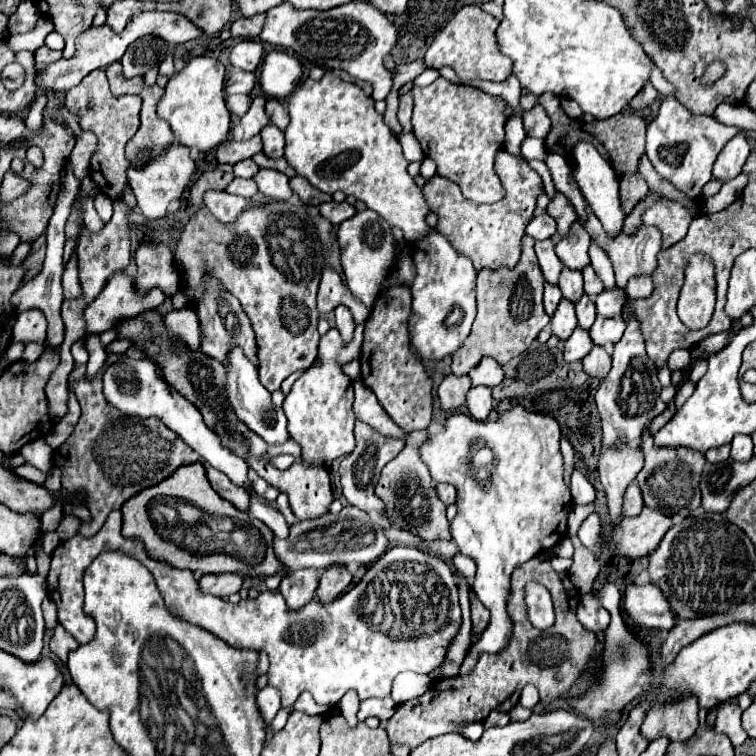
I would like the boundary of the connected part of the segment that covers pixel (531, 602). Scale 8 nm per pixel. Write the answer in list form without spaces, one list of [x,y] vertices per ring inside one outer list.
[[[527,584],[525,588],[529,622],[537,630],[547,630],[555,622],[555,612],[547,588],[541,584]]]

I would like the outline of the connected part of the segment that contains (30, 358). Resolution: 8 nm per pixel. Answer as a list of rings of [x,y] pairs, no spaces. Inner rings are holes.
[[[34,342],[28,343],[23,352],[22,359],[25,362],[26,362],[26,360],[29,363],[34,362],[35,360],[37,360],[37,358],[39,358],[39,356],[41,356],[43,351],[44,351],[43,345],[40,345],[40,344],[37,344]]]

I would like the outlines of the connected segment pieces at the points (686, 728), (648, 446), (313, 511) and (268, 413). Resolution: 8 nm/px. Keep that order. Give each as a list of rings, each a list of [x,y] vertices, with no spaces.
[[[691,696],[673,704],[657,704],[657,708],[651,708],[641,724],[641,734],[653,742],[659,736],[673,740],[689,740],[697,726],[697,700]]]
[[[643,428],[643,436],[641,436],[641,448],[645,454],[645,466],[643,470],[637,474],[637,484],[641,488],[643,494],[643,502],[647,508],[659,510],[667,516],[679,514],[683,510],[695,510],[701,504],[701,494],[699,494],[699,476],[703,472],[703,464],[705,464],[705,456],[697,450],[691,448],[669,448],[669,446],[655,446],[653,442],[653,434],[649,432],[649,428]]]
[[[249,458],[247,460],[249,466],[263,476],[269,484],[273,484],[275,488],[279,488],[281,492],[285,492],[289,496],[289,504],[293,514],[297,516],[297,520],[309,520],[309,518],[319,518],[327,512],[329,504],[333,502],[333,492],[331,492],[331,480],[329,480],[329,472],[321,466],[309,466],[303,464],[299,460],[293,462],[293,466],[289,470],[277,470],[269,460],[265,458]]]
[[[233,346],[227,354],[227,364],[225,364],[225,394],[229,400],[231,410],[235,412],[237,420],[243,422],[251,432],[259,434],[267,444],[283,444],[289,440],[289,432],[287,432],[287,420],[281,408],[275,408],[271,402],[271,392],[267,388],[263,388],[263,384],[257,378],[257,366],[245,358],[243,350],[239,346]]]

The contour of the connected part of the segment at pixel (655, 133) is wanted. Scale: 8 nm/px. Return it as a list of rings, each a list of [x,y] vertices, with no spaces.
[[[675,96],[663,98],[659,106],[657,118],[647,126],[647,144],[645,154],[651,160],[657,174],[671,182],[679,192],[683,192],[689,200],[695,202],[695,208],[701,206],[703,194],[701,188],[713,178],[711,166],[721,148],[739,132],[739,128],[723,126],[711,116],[697,116],[689,112]]]

